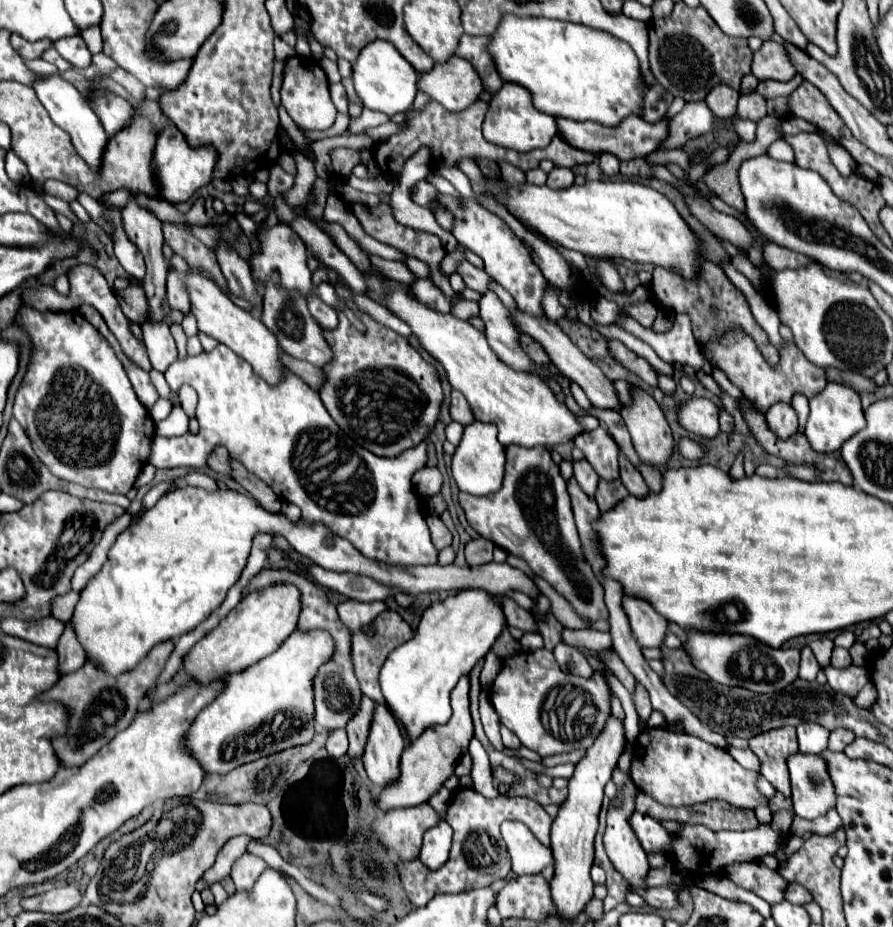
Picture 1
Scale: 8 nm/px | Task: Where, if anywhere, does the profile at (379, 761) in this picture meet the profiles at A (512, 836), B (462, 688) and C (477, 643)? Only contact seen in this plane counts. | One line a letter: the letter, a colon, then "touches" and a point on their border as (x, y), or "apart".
A: apart
B: touches (399, 769)
C: touches (390, 711)

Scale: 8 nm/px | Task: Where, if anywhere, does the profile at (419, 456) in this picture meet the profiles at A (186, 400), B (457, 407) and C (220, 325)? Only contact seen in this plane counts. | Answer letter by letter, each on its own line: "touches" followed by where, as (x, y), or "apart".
A: touches (194, 390)
B: apart
C: touches (251, 366)

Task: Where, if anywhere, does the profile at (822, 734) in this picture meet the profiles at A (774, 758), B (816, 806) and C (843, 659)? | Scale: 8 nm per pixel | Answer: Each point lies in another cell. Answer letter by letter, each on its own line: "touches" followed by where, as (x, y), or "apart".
A: touches (797, 740)
B: touches (810, 752)
C: apart

